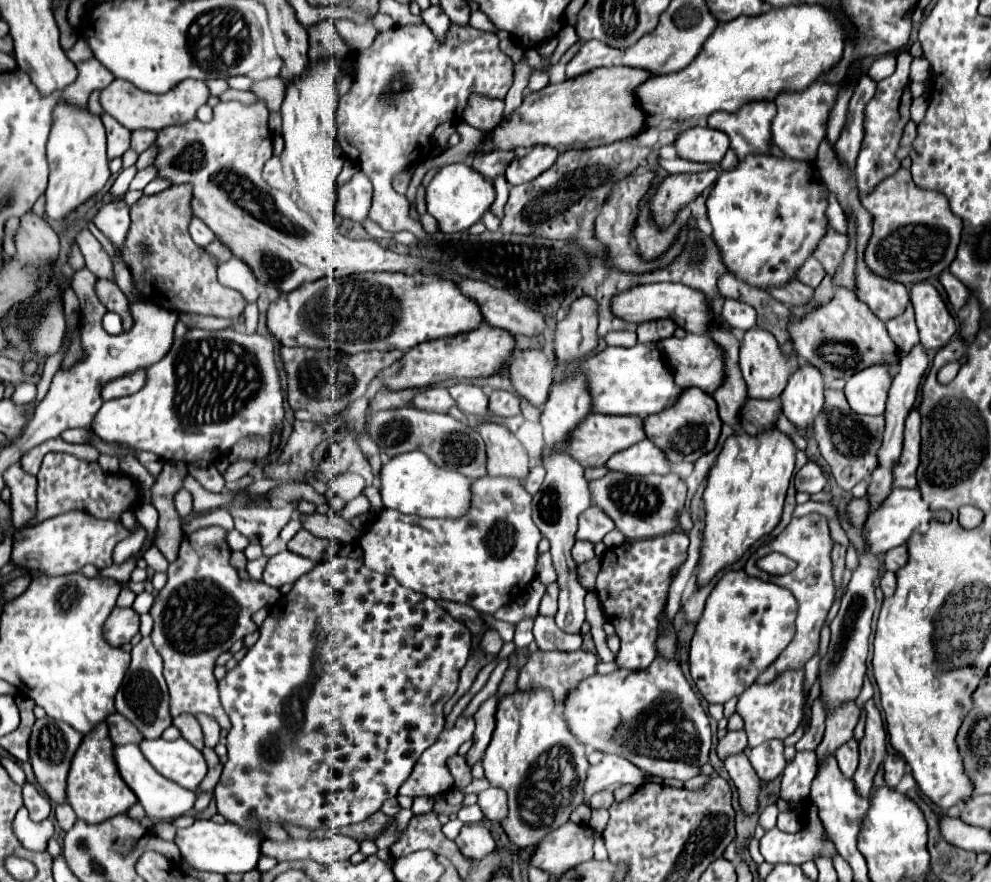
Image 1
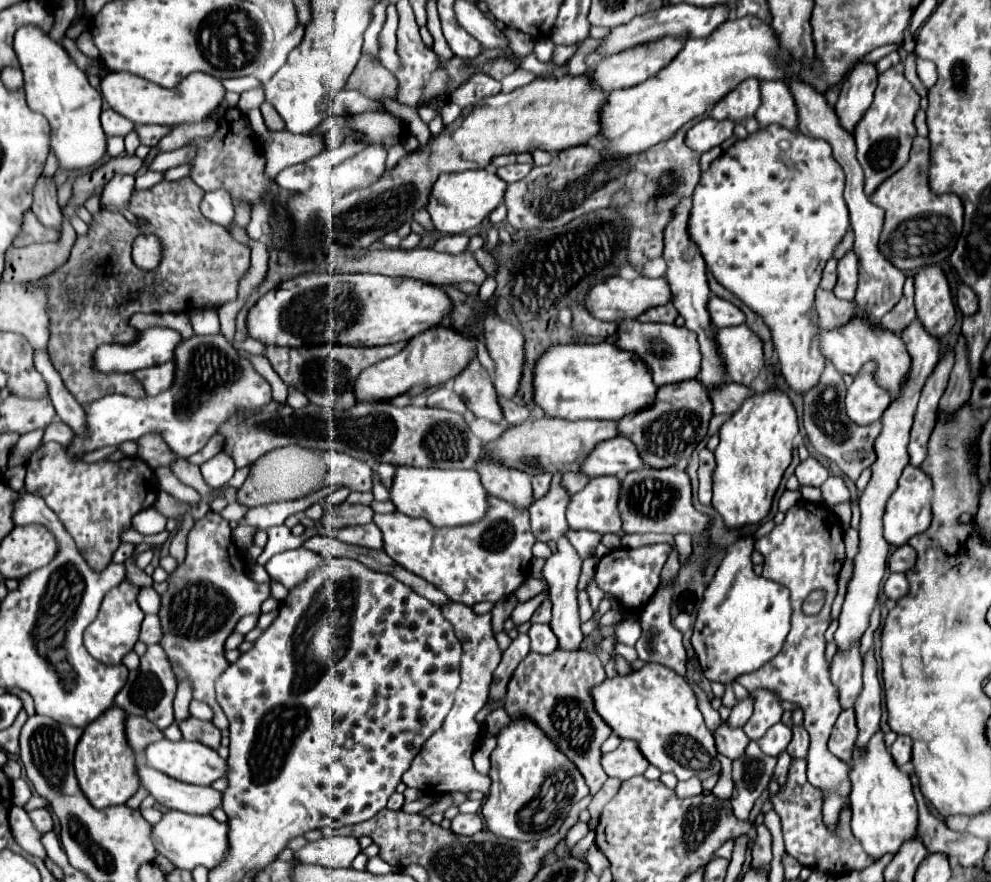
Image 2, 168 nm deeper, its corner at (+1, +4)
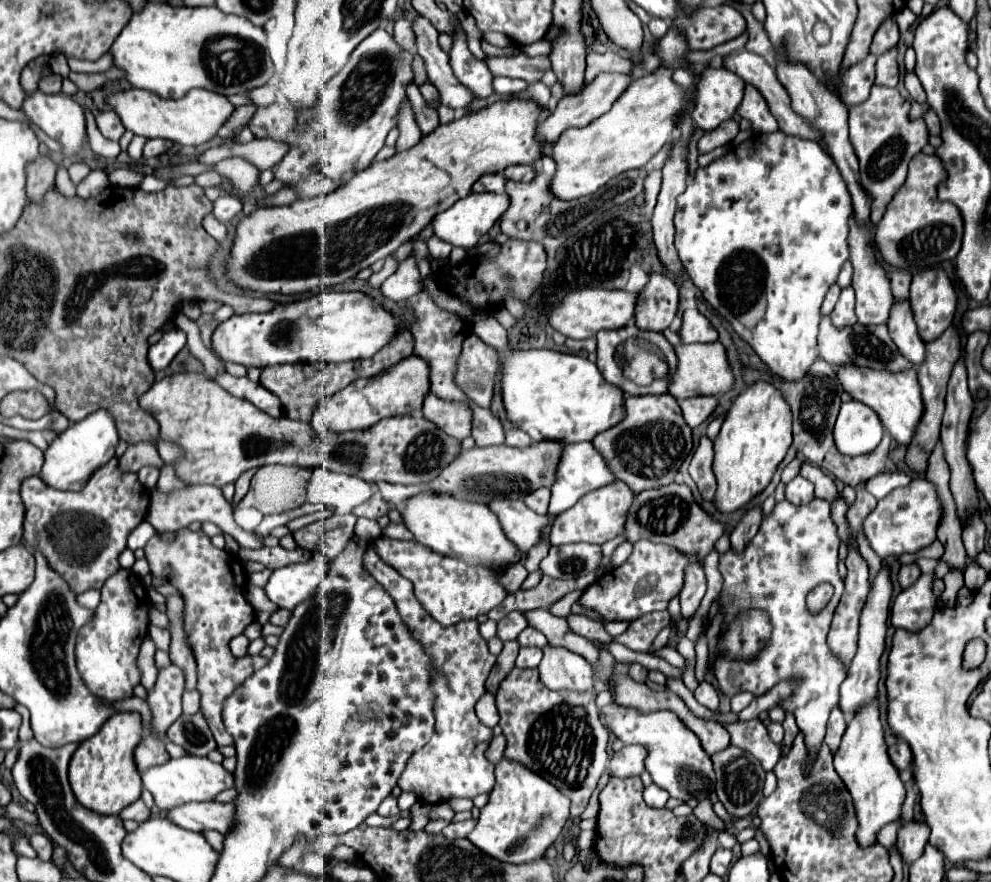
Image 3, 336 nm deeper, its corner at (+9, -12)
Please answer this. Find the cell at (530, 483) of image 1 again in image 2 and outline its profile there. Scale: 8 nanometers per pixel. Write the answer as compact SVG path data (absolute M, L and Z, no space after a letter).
M539 474L535 476L531 482L533 482L533 494L535 498L543 498L547 492L549 492L549 486L551 486L551 474Z

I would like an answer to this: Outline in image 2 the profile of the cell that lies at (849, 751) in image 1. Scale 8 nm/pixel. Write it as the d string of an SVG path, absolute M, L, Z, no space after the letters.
M847 708L839 714L831 738L829 738L829 750L843 762L851 762L851 748L857 740L857 724L855 724L855 712L853 708Z

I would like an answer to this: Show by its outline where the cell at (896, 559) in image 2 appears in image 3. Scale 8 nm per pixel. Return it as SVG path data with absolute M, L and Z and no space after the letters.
M907 564L907 566L901 566L901 570L899 570L899 574L897 574L897 580L899 580L901 588L905 590L905 588L909 588L919 576L921 576L919 566L917 566L917 564Z

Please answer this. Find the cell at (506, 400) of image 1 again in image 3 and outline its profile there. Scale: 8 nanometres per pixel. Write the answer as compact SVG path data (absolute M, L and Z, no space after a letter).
M511 428L505 432L505 444L507 446L529 446L531 436L527 436L527 432L523 432L519 428Z

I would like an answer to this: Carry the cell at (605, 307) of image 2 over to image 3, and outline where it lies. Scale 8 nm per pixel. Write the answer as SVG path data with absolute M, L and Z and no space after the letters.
M585 288L585 290L575 290L567 294L555 308L553 314L549 316L551 326L565 334L567 338L591 338L599 330L609 330L609 328L623 328L629 324L631 318L635 318L635 304L639 300L637 292L627 292L627 290L605 290L605 288Z

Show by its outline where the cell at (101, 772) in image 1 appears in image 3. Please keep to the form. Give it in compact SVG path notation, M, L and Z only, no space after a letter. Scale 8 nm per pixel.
M119 712L101 726L97 736L79 744L69 762L69 782L75 798L97 814L119 814L141 796L141 776L133 762L133 750L143 734L137 712Z

